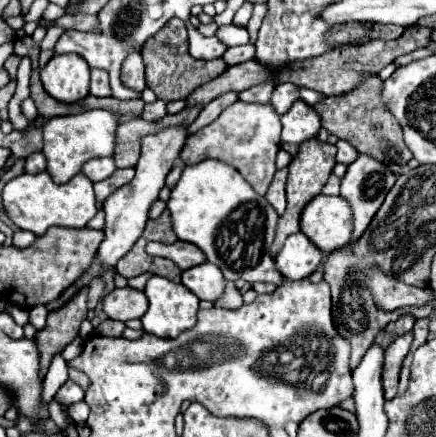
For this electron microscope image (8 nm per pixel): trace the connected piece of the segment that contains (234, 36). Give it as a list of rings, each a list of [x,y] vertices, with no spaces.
[[[234,24],[220,26],[216,30],[216,36],[226,46],[242,46],[242,44],[248,44],[248,32],[246,32],[246,28],[240,28],[240,26],[234,26]]]

